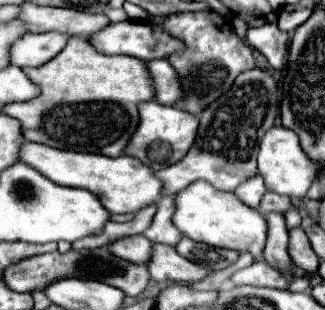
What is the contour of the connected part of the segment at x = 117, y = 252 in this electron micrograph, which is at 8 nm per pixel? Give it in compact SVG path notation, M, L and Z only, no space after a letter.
M124 236L122 240L114 240L114 244L108 248L114 252L114 256L122 256L122 260L146 264L150 258L152 242L146 236Z

